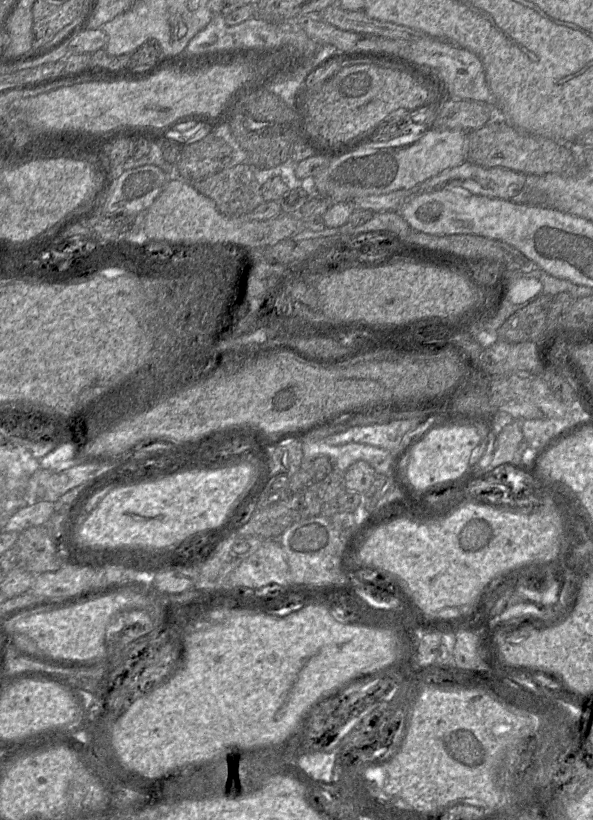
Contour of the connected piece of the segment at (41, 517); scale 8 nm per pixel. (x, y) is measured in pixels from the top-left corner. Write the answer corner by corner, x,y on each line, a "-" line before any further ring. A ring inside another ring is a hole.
37,501
35,504
24,505
12,515
3,532
21,533
34,526
44,526
53,512
54,502
51,501

